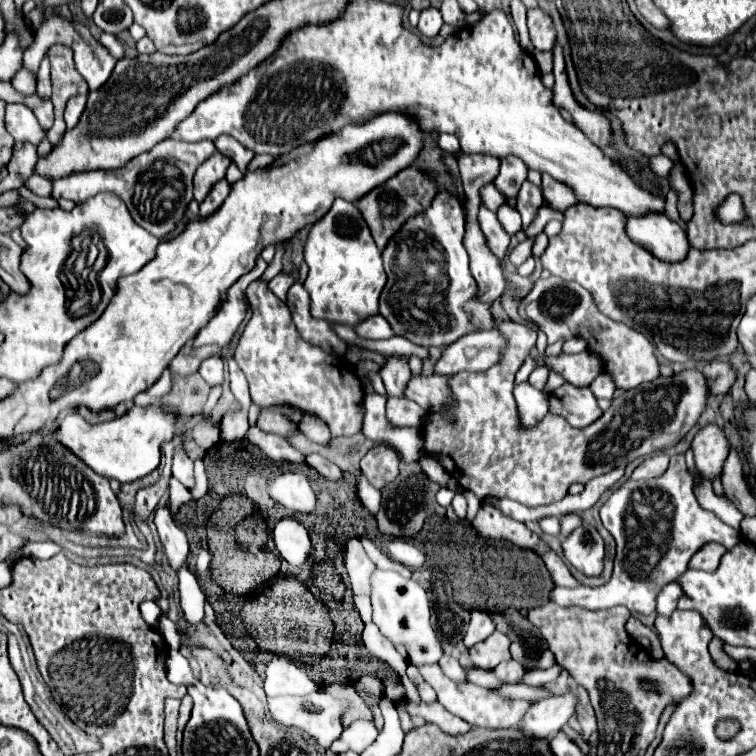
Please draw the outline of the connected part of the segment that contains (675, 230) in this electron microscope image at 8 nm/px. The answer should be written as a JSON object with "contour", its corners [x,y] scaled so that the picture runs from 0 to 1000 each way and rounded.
{"contour":[[[865,280],[849,288],[831,288],[828,307],[833,307],[833,315],[841,323],[862,333],[876,347],[892,349],[910,339],[913,320],[907,304],[881,283]]]}

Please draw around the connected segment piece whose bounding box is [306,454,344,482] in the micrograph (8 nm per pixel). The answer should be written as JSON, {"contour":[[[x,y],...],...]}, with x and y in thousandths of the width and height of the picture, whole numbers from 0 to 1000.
{"contour":[[[410,601],[410,603],[405,603],[405,614],[410,614],[421,627],[426,627],[429,632],[434,632],[434,635],[439,635],[439,638],[447,638],[447,635],[455,632],[452,622],[450,622],[444,614],[431,611],[423,601]]]}

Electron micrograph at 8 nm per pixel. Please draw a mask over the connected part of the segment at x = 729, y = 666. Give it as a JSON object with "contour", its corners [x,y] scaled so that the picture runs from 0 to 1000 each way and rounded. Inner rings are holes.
{"contour":[[[942,844],[939,847],[939,868],[942,868],[942,873],[952,881],[952,884],[958,884],[958,886],[976,886],[976,878],[966,870],[966,868],[960,868],[958,865],[958,860],[955,860],[955,847],[950,847],[950,844]]]}

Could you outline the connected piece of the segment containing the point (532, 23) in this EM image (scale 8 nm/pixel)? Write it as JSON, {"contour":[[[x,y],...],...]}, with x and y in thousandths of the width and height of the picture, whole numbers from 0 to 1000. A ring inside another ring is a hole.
{"contour":[[[704,11],[696,19],[696,29],[698,29],[698,40],[701,40],[701,53],[706,58],[709,66],[730,66],[733,53],[735,53],[735,40],[730,32],[730,24],[714,13],[714,11]]]}

